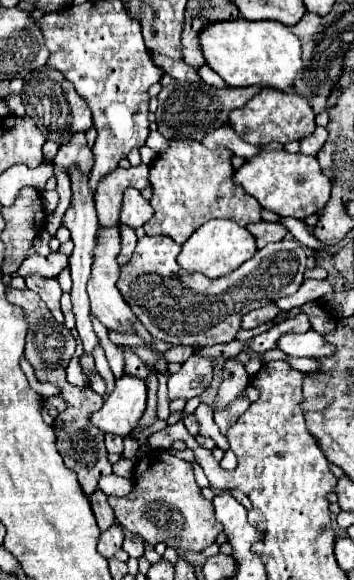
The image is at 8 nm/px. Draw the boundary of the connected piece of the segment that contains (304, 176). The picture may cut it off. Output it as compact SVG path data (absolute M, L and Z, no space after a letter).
M260 150L254 160L244 162L244 166L234 172L234 182L254 196L262 208L272 210L278 216L292 216L298 220L322 210L332 188L332 182L322 174L316 156L304 156L300 152L290 154L286 150Z

